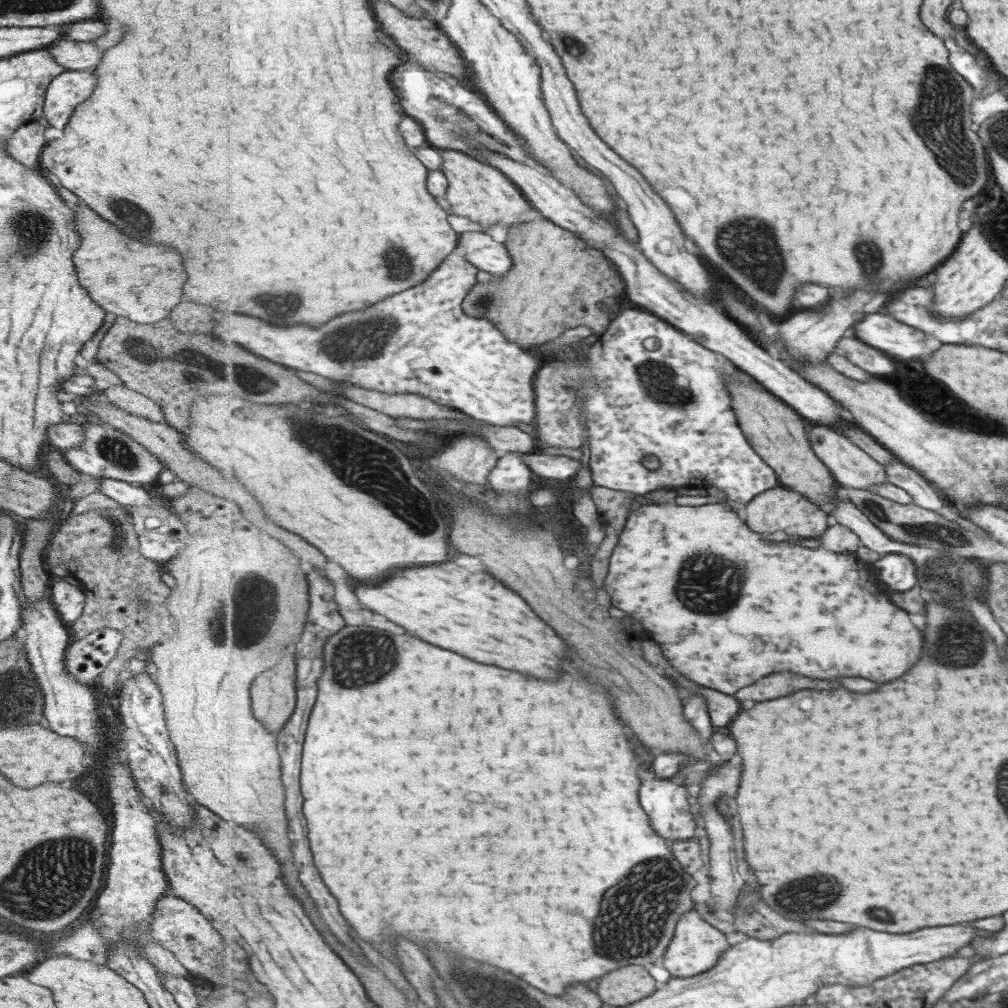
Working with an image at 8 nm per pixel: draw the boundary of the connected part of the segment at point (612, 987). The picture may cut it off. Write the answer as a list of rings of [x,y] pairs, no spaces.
[[[627,966],[610,972],[598,981],[597,992],[605,1003],[613,1007],[624,1007],[652,996],[660,987],[649,974],[648,967]]]

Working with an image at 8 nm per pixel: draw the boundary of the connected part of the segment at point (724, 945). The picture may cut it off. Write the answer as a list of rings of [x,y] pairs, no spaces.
[[[693,909],[687,911],[679,919],[677,934],[673,937],[672,943],[668,946],[660,963],[669,970],[673,977],[694,977],[711,970],[719,962],[720,956],[728,950],[731,943],[732,940],[729,936],[714,928],[697,914],[697,909]]]

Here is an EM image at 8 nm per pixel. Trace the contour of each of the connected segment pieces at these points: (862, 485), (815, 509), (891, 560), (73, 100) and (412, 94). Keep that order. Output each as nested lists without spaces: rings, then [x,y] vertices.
[[[814,424],[808,432],[809,440],[812,441],[812,447],[826,465],[834,474],[842,489],[847,487],[871,491],[873,487],[888,482],[888,471],[884,464],[875,460],[860,445],[855,444],[843,432],[827,425]]]
[[[785,486],[762,492],[747,503],[747,506],[749,506],[749,508],[746,507],[747,524],[755,532],[771,532],[771,534],[775,534],[779,530],[785,530],[785,534],[791,534],[791,536],[803,536],[803,538],[815,536],[815,538],[820,538],[834,523],[833,516],[829,515],[827,509],[821,508],[799,491],[787,489]]]
[[[886,554],[875,562],[879,580],[889,584],[891,591],[903,592],[916,585],[916,570],[913,562],[902,554]]]
[[[67,70],[49,81],[42,102],[42,114],[49,127],[62,130],[77,104],[91,96],[97,84],[91,70]]]
[[[405,61],[396,70],[391,80],[397,94],[401,96],[402,106],[409,117],[422,125],[431,146],[468,155],[474,154],[476,150],[490,150],[541,168],[541,164],[537,164],[529,152],[524,138],[505,126],[505,120],[497,114],[487,98],[477,94],[469,85],[446,73],[431,74],[423,65],[411,61]]]

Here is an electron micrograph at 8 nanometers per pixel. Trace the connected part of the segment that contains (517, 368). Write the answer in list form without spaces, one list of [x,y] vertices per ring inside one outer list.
[[[460,249],[460,253],[457,254],[457,250],[453,251],[447,259],[441,263],[440,267],[437,267],[435,271],[429,275],[428,279],[425,279],[423,283],[415,287],[408,288],[401,292],[390,296],[388,299],[374,304],[372,307],[367,307],[365,311],[351,311],[344,315],[336,316],[335,319],[331,319],[328,323],[321,326],[303,326],[298,325],[276,325],[267,324],[265,320],[261,318],[253,318],[253,316],[227,316],[227,318],[221,318],[217,320],[215,328],[211,328],[210,336],[217,338],[220,341],[227,341],[232,343],[233,341],[239,342],[241,346],[259,354],[259,356],[265,356],[265,358],[276,362],[277,364],[283,364],[290,369],[303,370],[305,372],[314,372],[315,374],[321,374],[327,378],[333,380],[343,381],[345,383],[351,383],[361,388],[369,390],[375,390],[377,392],[384,392],[385,394],[420,394],[430,398],[433,402],[441,404],[443,406],[450,406],[451,408],[458,408],[465,414],[469,414],[473,419],[482,421],[497,426],[519,426],[519,424],[530,424],[535,427],[536,424],[536,391],[535,391],[535,376],[539,372],[539,358],[533,356],[527,350],[521,350],[519,344],[514,342],[507,342],[507,338],[503,338],[503,332],[501,332],[492,321],[473,318],[464,311],[464,300],[466,296],[471,292],[472,288],[477,284],[477,272],[479,269],[471,261],[467,260],[464,253]]]

